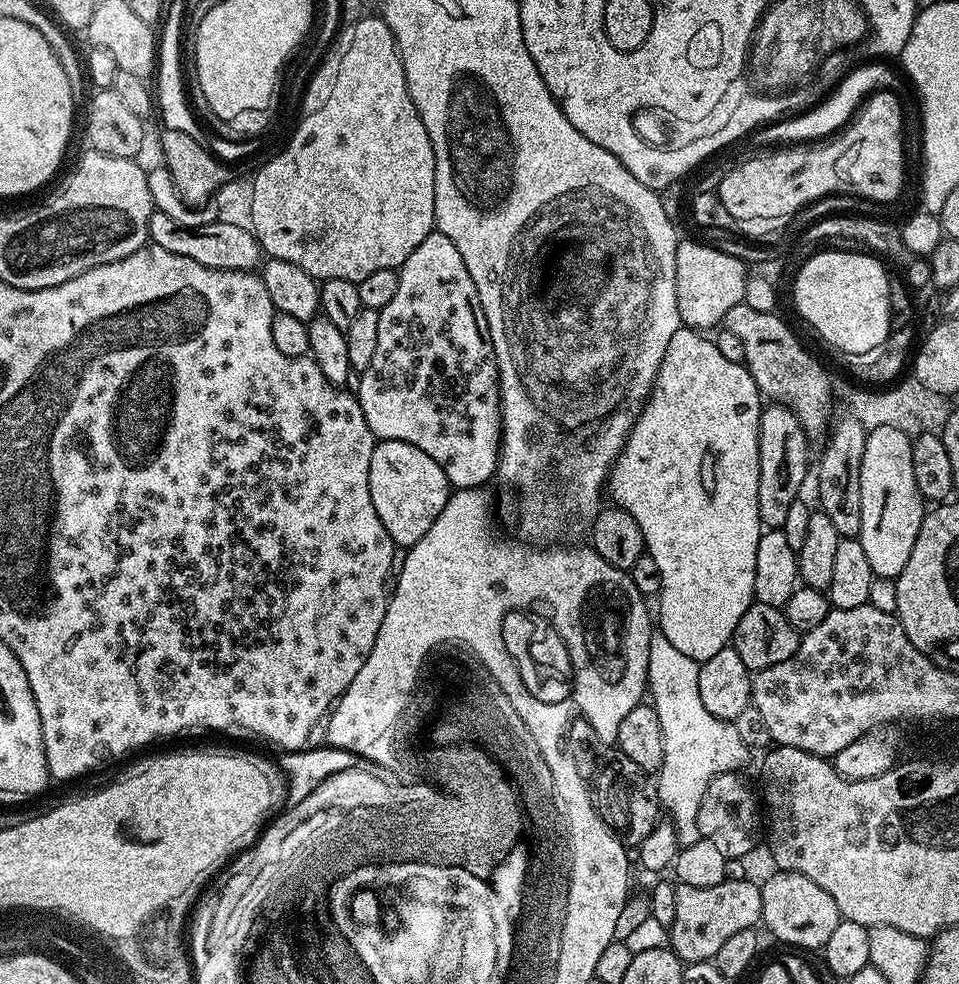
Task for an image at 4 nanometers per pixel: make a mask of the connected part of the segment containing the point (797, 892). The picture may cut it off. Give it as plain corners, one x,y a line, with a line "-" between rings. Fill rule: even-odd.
776,872
770,882
766,882
760,888
760,893
762,894
763,927
768,927
782,943
793,944
796,947
793,949
796,950
804,950
800,948
823,949
826,938
830,938
834,926
838,926
838,922
842,919
838,906
834,906
834,898
830,898
830,894
822,890
822,886
817,886
815,882
810,882
810,878
797,872

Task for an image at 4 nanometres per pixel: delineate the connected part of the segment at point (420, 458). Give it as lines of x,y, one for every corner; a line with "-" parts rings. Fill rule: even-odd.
410,442
377,443
370,458
370,502
374,502
374,510
378,510
378,518
382,518
382,526
386,526
386,534
390,534
393,544
404,550
417,544
428,534
430,526
434,526
438,514
442,514
449,495
446,474
442,474
442,466
430,454
422,454

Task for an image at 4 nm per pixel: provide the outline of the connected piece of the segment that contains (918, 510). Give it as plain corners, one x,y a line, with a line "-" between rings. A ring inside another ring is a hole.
882,425
867,429
867,434
860,467
862,530
858,539
862,550
866,550
873,577
895,580
902,574
906,562
910,562
914,542
918,542
918,530
926,515
926,501
918,490
918,482
914,482
913,437
901,429

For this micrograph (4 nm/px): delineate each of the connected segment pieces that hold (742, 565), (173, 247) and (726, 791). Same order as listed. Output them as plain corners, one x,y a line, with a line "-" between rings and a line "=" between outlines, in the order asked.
681,326
670,338
670,346
666,346
666,354
662,358
662,366
658,370
655,382
652,383
652,393
644,402
644,409
628,441
624,443
624,451
615,457
612,471
606,480
606,488
612,491
611,503
618,508
625,508
638,522
638,530
644,535
646,555
658,562
658,570
662,574
662,586
658,603
660,603
660,620
658,616
659,635
670,641
674,650
682,650
686,658
697,662
706,661
714,656
718,650
729,647
734,630
746,614
746,610
754,602
754,570
758,558
758,542
762,535
762,525
758,514
758,474
760,473
760,459
758,458
758,430
760,429
760,410
762,397
754,378
747,367
738,362
729,362
718,351
715,339
706,337
697,329
=
153,211
148,227
148,239
151,243
162,246
162,250
170,250
170,254
182,254
182,258
194,258
194,262
202,262
202,266
210,266
214,270
250,272
262,260
262,249
253,233
242,230
241,227
227,225
220,220
215,224
187,228
174,222
174,218
170,218
167,214
=
724,772
711,780
699,807
698,822
701,839
708,839
718,846
722,856
740,859
757,845
762,832
760,800
749,782
740,772

